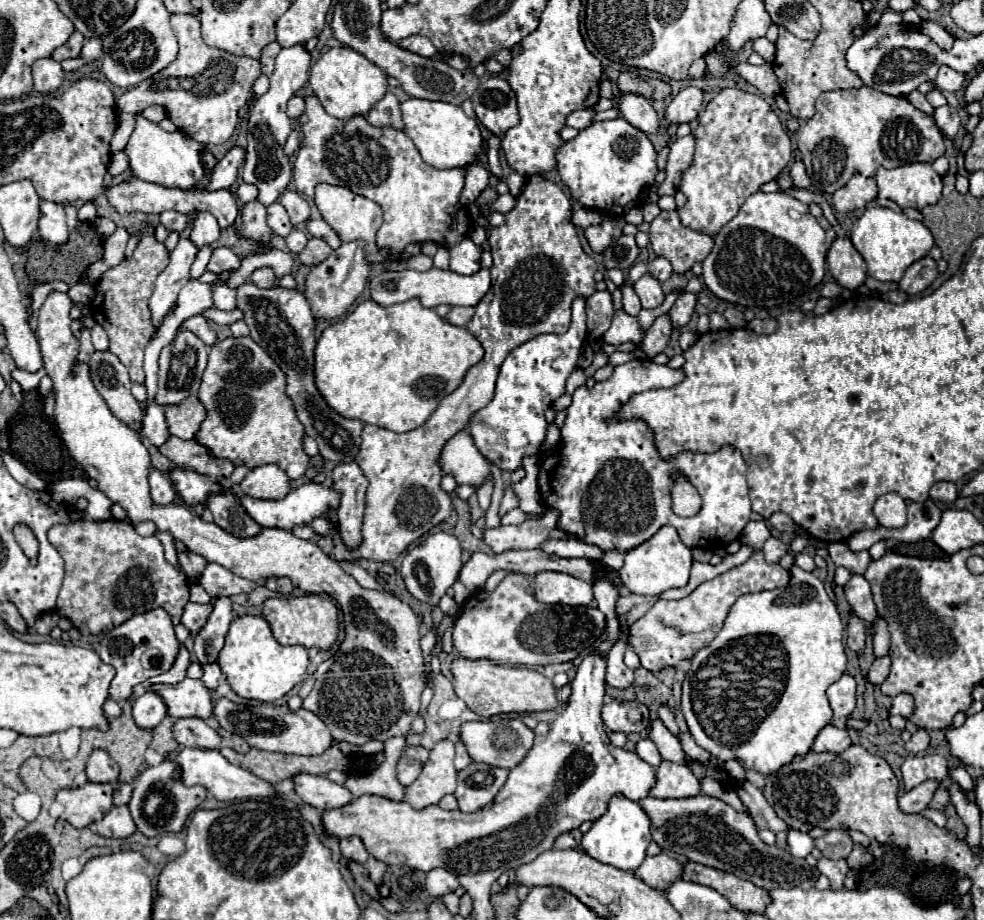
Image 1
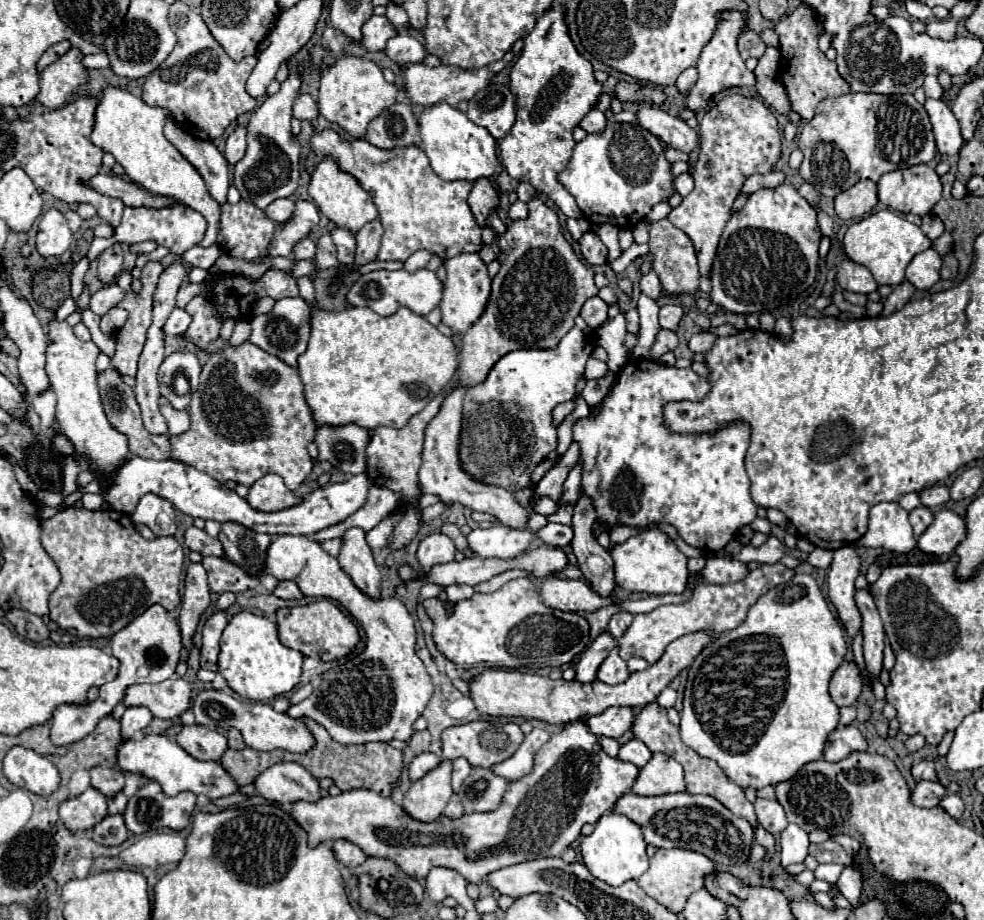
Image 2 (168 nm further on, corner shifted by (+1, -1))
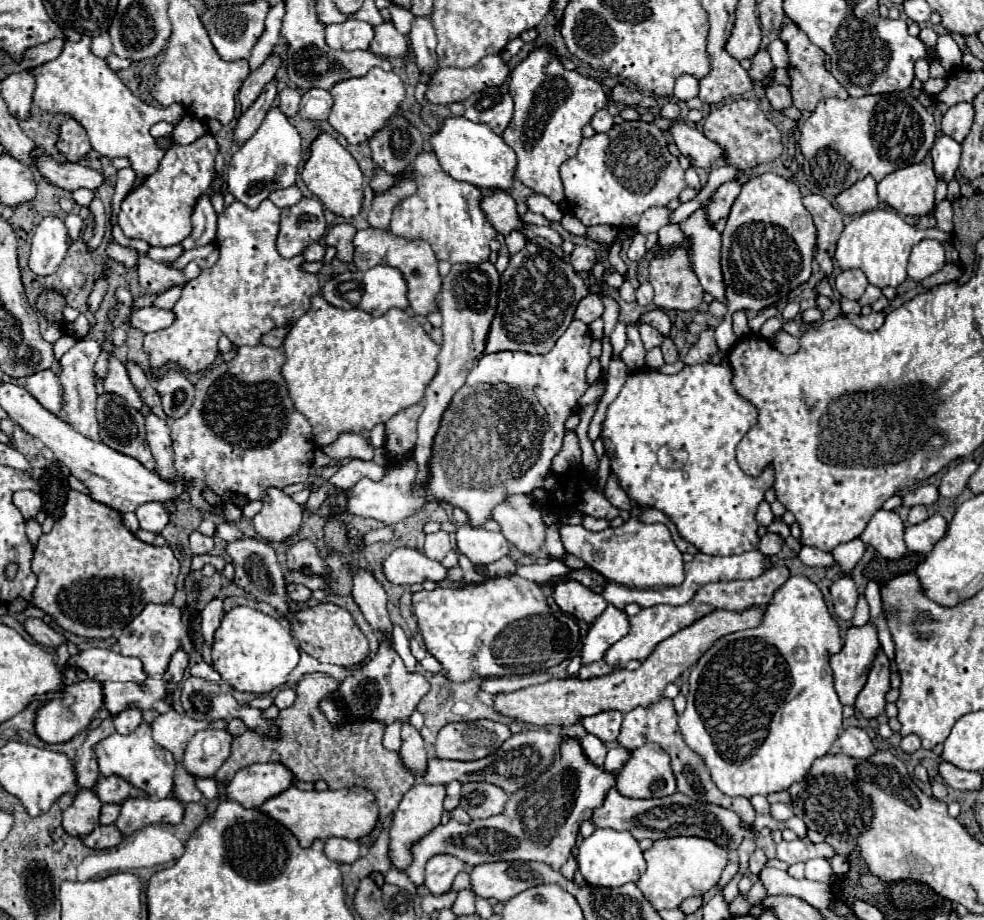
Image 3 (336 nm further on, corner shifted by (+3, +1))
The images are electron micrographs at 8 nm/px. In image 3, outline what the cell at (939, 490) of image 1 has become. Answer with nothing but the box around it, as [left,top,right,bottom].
[901,486,939,508]

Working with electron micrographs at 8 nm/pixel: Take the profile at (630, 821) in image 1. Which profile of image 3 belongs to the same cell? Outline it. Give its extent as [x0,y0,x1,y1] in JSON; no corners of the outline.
[577,828,645,888]

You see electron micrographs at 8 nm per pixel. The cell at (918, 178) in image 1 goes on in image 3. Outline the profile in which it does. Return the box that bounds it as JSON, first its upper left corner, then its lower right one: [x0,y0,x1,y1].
[877,164,937,216]

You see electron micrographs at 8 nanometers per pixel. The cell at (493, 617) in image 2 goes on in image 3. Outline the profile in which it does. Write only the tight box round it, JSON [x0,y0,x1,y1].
[413,574,579,682]

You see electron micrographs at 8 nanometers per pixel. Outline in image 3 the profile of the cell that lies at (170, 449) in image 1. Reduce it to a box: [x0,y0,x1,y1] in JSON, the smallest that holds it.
[97,394,155,470]

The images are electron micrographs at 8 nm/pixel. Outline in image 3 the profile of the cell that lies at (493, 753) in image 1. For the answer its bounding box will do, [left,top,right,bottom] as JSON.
[435,720,509,760]

